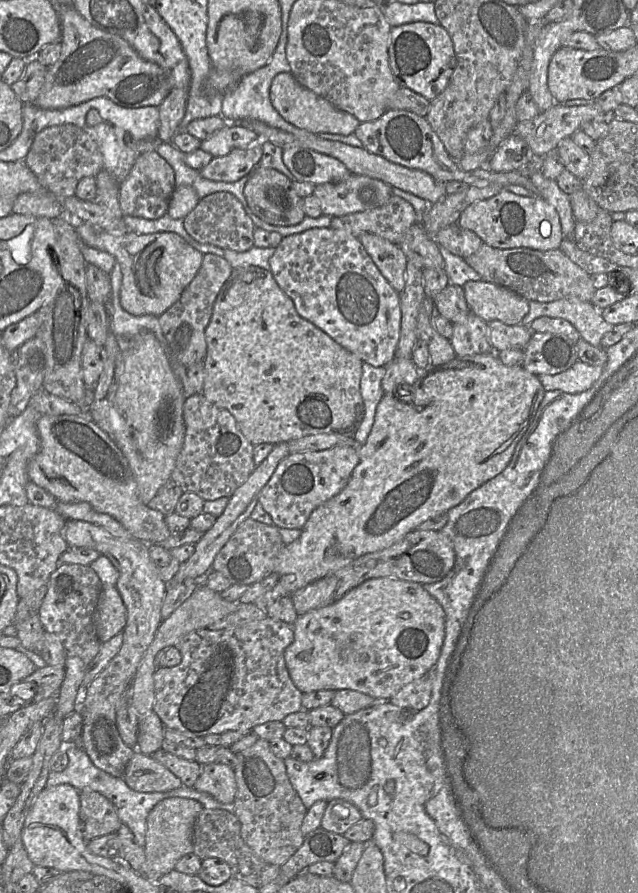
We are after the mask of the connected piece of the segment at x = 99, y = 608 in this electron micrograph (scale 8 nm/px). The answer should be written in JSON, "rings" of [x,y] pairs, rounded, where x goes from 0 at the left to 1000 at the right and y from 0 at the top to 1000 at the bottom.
{"rings":[[[160,656],[147,686],[147,700],[158,720],[194,705],[197,681],[180,656]]]}

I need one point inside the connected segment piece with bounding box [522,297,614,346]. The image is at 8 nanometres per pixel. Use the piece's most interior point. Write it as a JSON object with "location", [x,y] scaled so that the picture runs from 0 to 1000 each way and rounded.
{"location":[914,353]}

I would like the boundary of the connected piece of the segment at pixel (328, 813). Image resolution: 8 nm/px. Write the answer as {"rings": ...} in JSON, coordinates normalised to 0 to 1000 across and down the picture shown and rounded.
{"rings":[[[520,895],[513,898],[503,926],[522,933],[538,934],[566,917],[567,913],[556,901],[538,895]]]}

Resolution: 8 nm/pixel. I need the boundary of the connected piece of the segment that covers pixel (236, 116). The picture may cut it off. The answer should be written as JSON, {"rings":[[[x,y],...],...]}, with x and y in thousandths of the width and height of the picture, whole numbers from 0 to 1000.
{"rings":[[[445,32],[445,36],[440,36],[437,47],[420,71],[403,80],[376,88],[375,93],[365,100],[350,106],[346,129],[357,137],[379,137],[382,134],[400,133],[428,143],[444,146],[461,151],[491,150],[448,135],[429,121],[423,111],[423,99],[429,86],[437,82],[456,82],[456,75],[448,65],[450,45],[451,32]]]}

